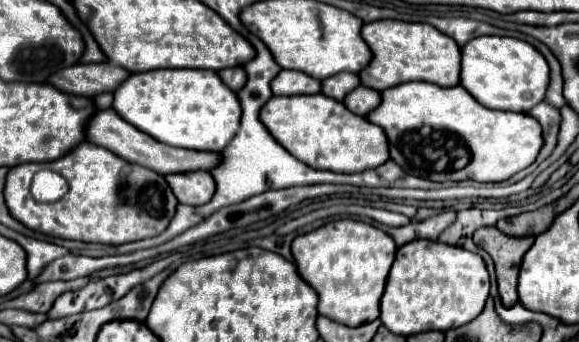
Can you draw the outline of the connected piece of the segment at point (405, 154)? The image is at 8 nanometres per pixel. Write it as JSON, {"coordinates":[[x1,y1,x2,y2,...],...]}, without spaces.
{"coordinates":[[410,81,398,87,390,87,382,91,382,103,368,115,368,121,380,125,386,131,392,161,396,161,406,173,430,181,464,181,468,177,480,177,484,179,482,183,506,181,518,171,532,165,544,145,542,127,532,115,486,109,462,85,444,89,434,83]]}

